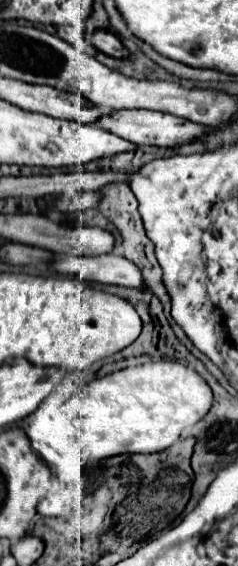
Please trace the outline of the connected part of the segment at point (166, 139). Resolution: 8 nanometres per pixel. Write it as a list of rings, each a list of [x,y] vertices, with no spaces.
[[[122,109],[122,111],[110,111],[108,117],[102,117],[94,123],[96,127],[106,129],[108,133],[116,133],[118,137],[124,137],[126,141],[132,141],[136,145],[162,145],[162,147],[174,147],[184,141],[190,141],[202,133],[202,125],[190,123],[186,119],[160,113],[160,111],[144,111],[144,109]]]

